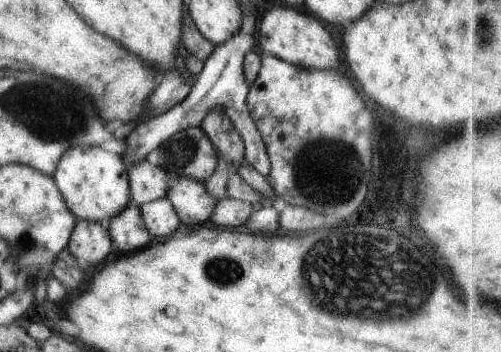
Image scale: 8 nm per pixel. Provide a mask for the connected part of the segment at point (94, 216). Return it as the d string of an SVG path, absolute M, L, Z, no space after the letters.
M73 146L67 148L67 151L64 151L59 159L57 168L51 177L61 191L67 208L73 213L77 221L101 222L105 225L105 229L108 229L107 223L115 218L115 215L122 213L131 203L128 169L124 165L122 157L101 148L101 146Z

